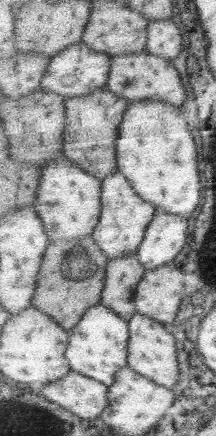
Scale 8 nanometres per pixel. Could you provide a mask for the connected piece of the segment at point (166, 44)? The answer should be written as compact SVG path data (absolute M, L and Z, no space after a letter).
M174 19L151 21L147 50L150 54L173 60L184 50L183 30Z

